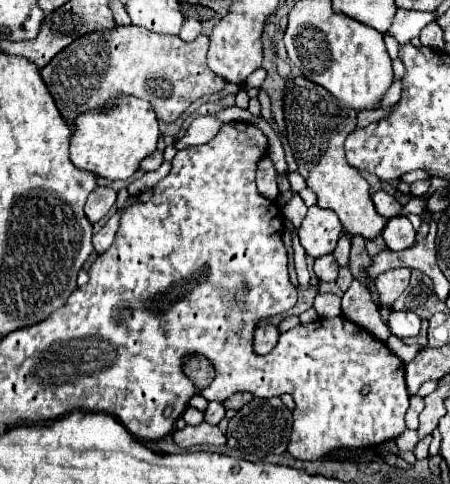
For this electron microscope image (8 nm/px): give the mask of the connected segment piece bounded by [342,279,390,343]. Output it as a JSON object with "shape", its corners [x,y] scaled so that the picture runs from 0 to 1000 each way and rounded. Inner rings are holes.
{"shape":[[[791,576],[782,581],[778,597],[760,610],[760,651],[773,663],[787,663],[796,676],[827,688],[849,709],[858,709],[858,700],[867,692],[862,676],[849,667],[844,647],[840,647],[836,630],[827,626],[813,589],[804,589]]]}

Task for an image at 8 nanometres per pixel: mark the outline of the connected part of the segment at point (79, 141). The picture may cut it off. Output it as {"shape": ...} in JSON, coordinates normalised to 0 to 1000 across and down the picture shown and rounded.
{"shape":[[[276,200],[249,229],[200,229],[169,246],[156,295],[156,329],[173,349],[191,349],[213,366],[231,366],[240,374],[289,370],[307,353],[311,333],[347,312],[351,279],[351,250],[333,213],[298,200]]]}

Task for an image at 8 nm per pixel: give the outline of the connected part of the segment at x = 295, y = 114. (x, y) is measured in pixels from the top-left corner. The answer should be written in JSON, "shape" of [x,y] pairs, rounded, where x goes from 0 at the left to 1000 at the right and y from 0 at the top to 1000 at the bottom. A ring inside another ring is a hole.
{"shape":[[[658,159],[640,167],[631,233],[640,295],[662,337],[662,357],[680,370],[680,386],[702,399],[702,424],[716,432],[738,432],[756,448],[760,473],[773,490],[800,486],[818,498],[836,494],[862,452],[836,440],[813,370],[796,357],[796,349],[778,345],[764,324],[764,291],[791,262],[791,229],[751,213],[720,180],[676,159]]]}

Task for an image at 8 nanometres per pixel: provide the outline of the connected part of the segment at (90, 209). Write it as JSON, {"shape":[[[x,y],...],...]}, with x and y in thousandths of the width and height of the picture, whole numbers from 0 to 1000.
{"shape":[[[213,386],[196,403],[196,415],[187,424],[187,440],[191,440],[196,457],[213,461],[227,448],[236,448],[244,440],[253,415],[258,415],[258,395],[249,386]]]}

